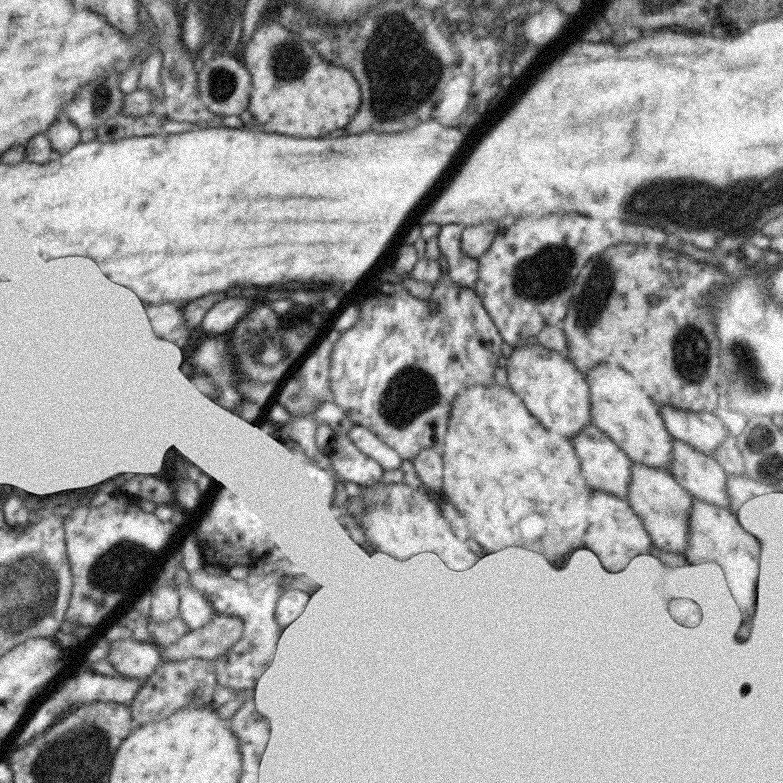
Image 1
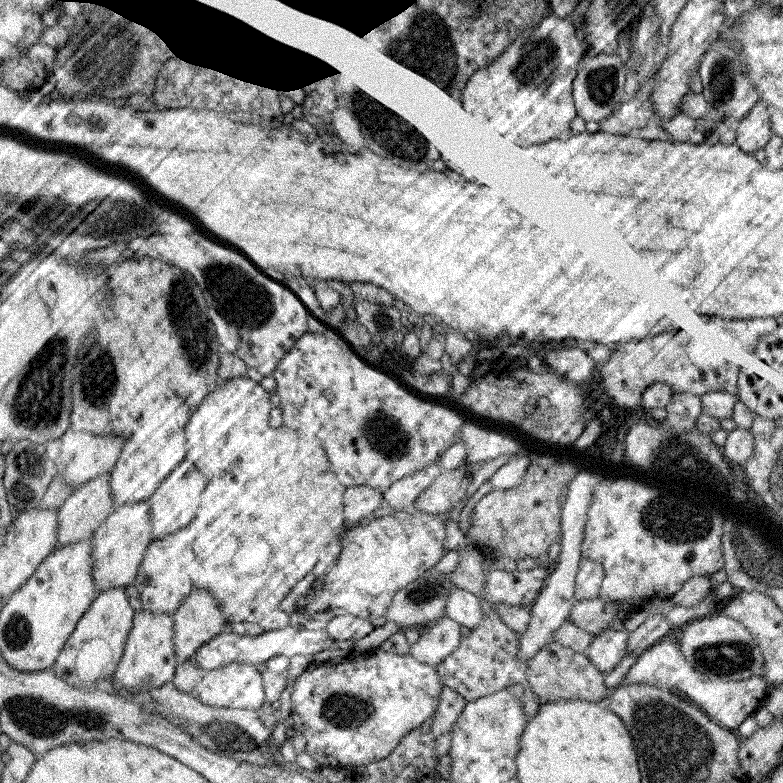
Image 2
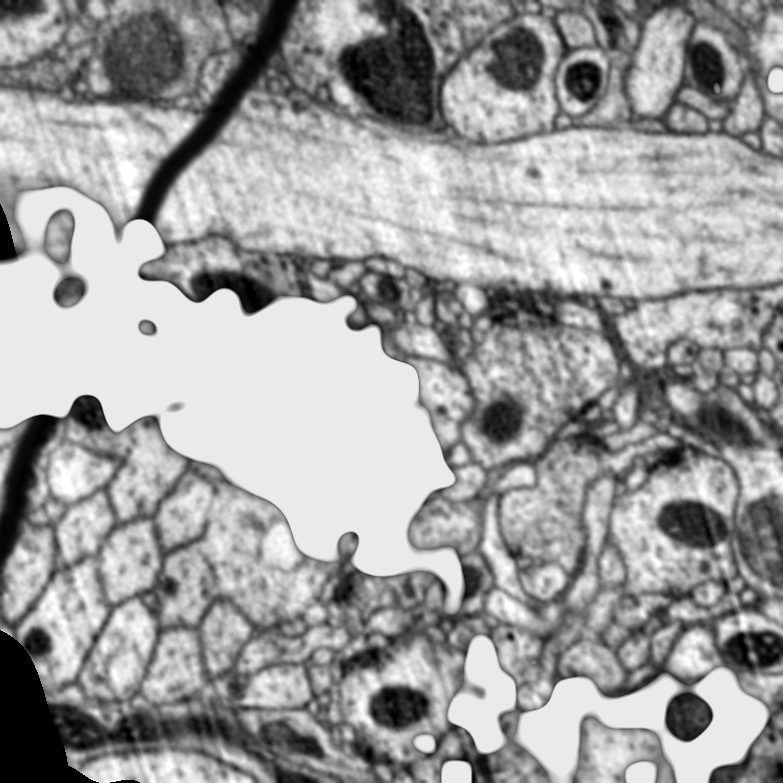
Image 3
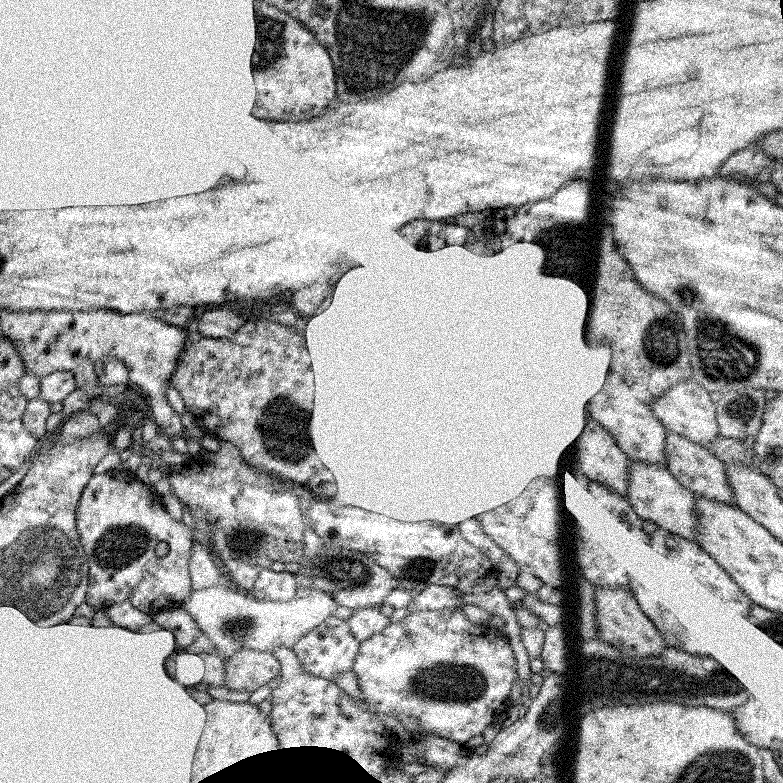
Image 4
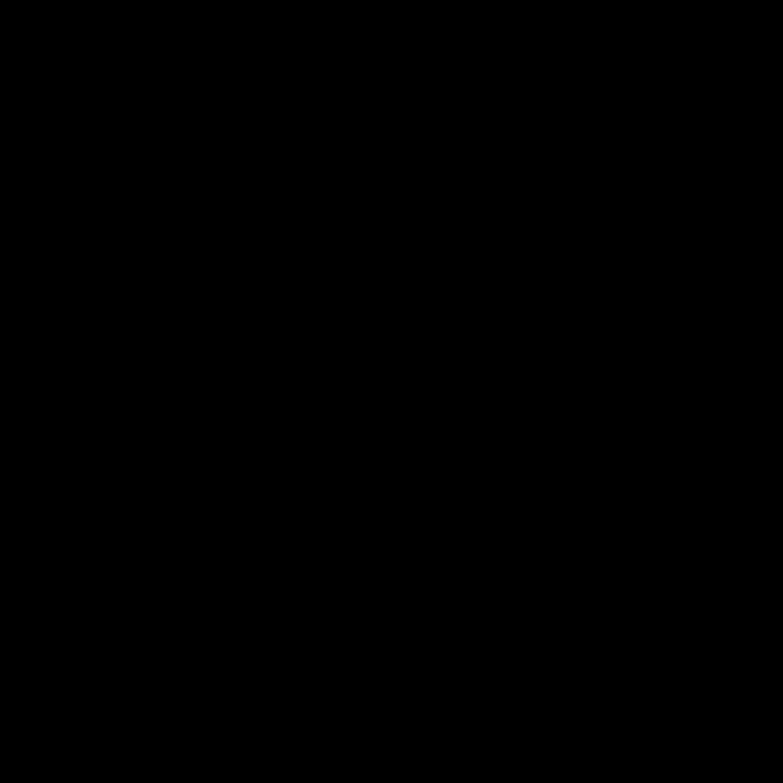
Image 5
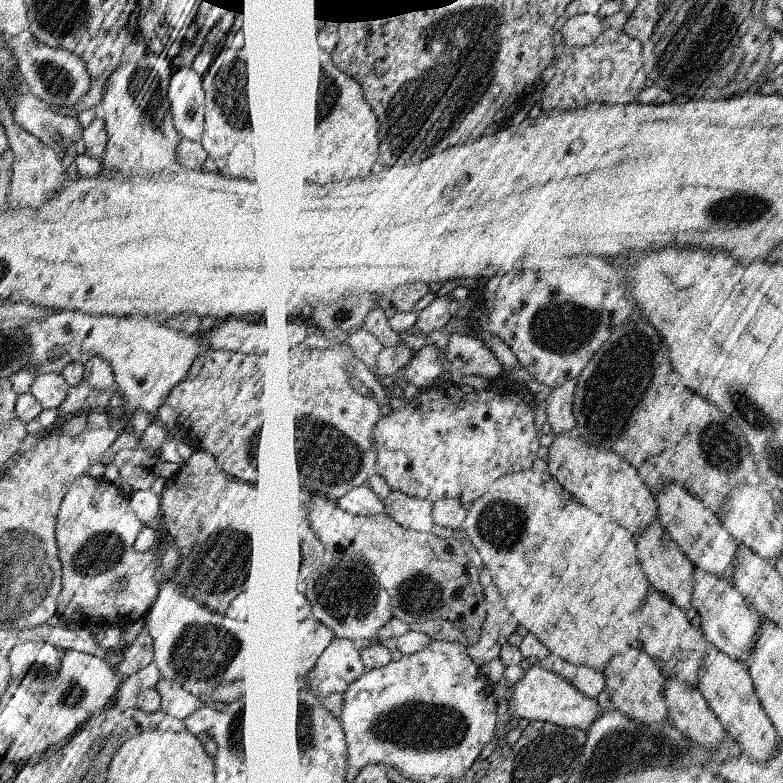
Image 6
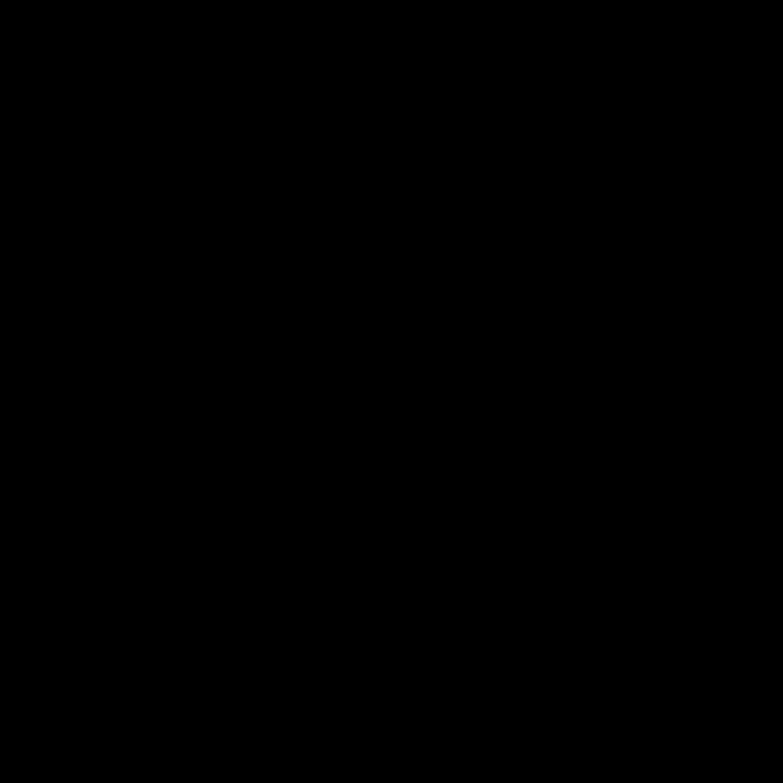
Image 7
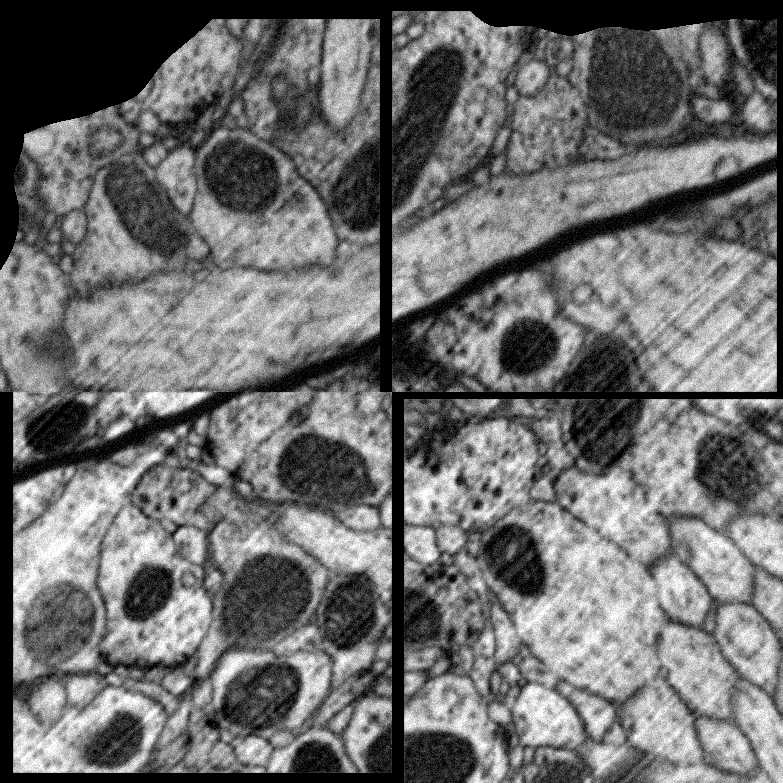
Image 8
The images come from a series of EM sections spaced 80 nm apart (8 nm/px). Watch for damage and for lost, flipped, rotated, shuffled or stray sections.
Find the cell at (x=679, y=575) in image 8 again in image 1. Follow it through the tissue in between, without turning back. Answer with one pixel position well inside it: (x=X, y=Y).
(x=604, y=467)

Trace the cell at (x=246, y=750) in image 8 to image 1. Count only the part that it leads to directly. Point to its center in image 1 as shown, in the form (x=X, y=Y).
(x=130, y=659)

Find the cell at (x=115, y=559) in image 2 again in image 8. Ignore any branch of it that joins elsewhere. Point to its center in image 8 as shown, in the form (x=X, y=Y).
(x=745, y=641)

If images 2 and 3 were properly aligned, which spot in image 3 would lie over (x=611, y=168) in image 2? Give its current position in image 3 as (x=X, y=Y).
(x=600, y=159)

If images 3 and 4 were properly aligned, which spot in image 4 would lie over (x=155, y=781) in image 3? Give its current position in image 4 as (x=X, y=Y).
(x=661, y=731)

